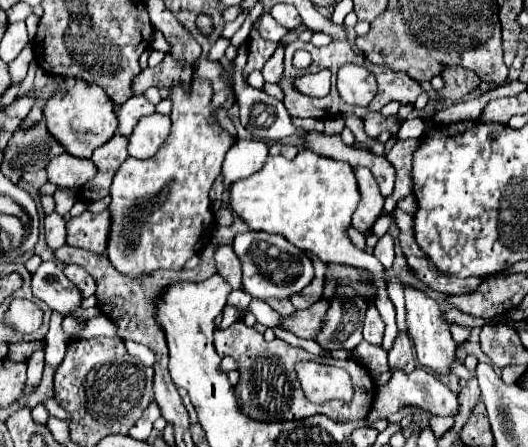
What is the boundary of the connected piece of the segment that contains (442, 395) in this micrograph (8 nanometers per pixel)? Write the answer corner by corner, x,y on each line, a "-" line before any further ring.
417,367
409,375
393,373
393,379
387,385
379,387
379,391
375,395
373,409
367,417
369,425
377,419
387,419
389,415
395,415
403,407
417,407
417,409
423,409
423,411
427,411
431,415
437,415
437,417
455,417
459,413
459,397
447,385
443,385
433,373
429,373
421,367

